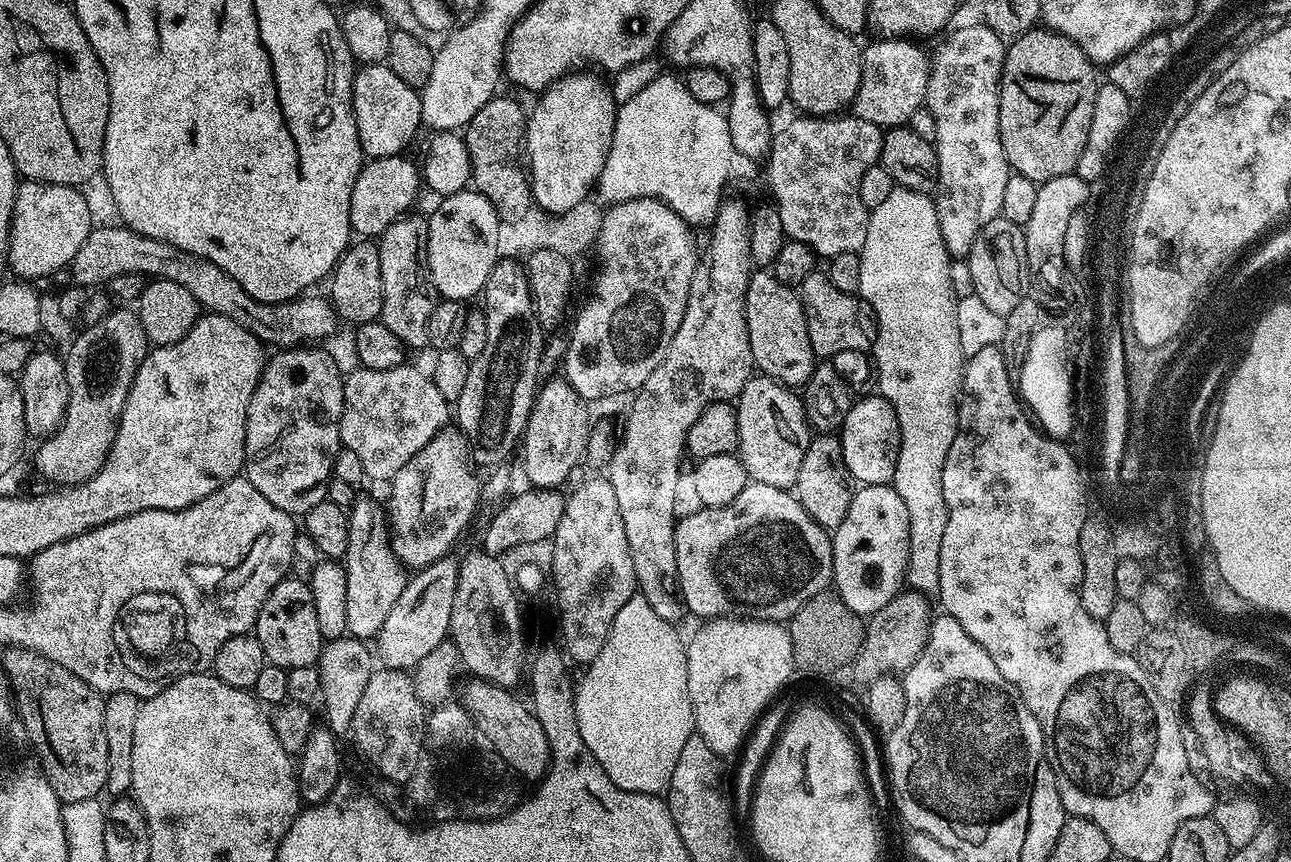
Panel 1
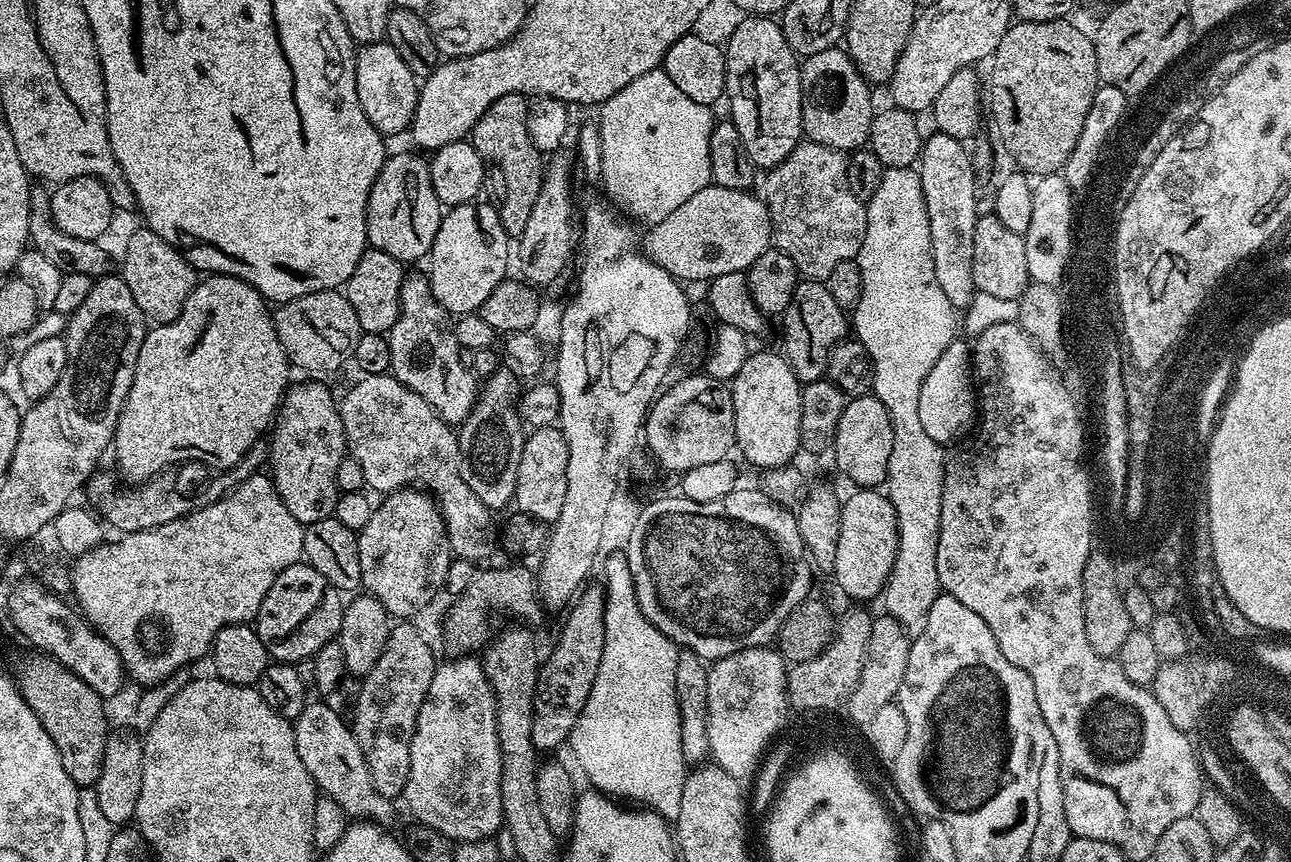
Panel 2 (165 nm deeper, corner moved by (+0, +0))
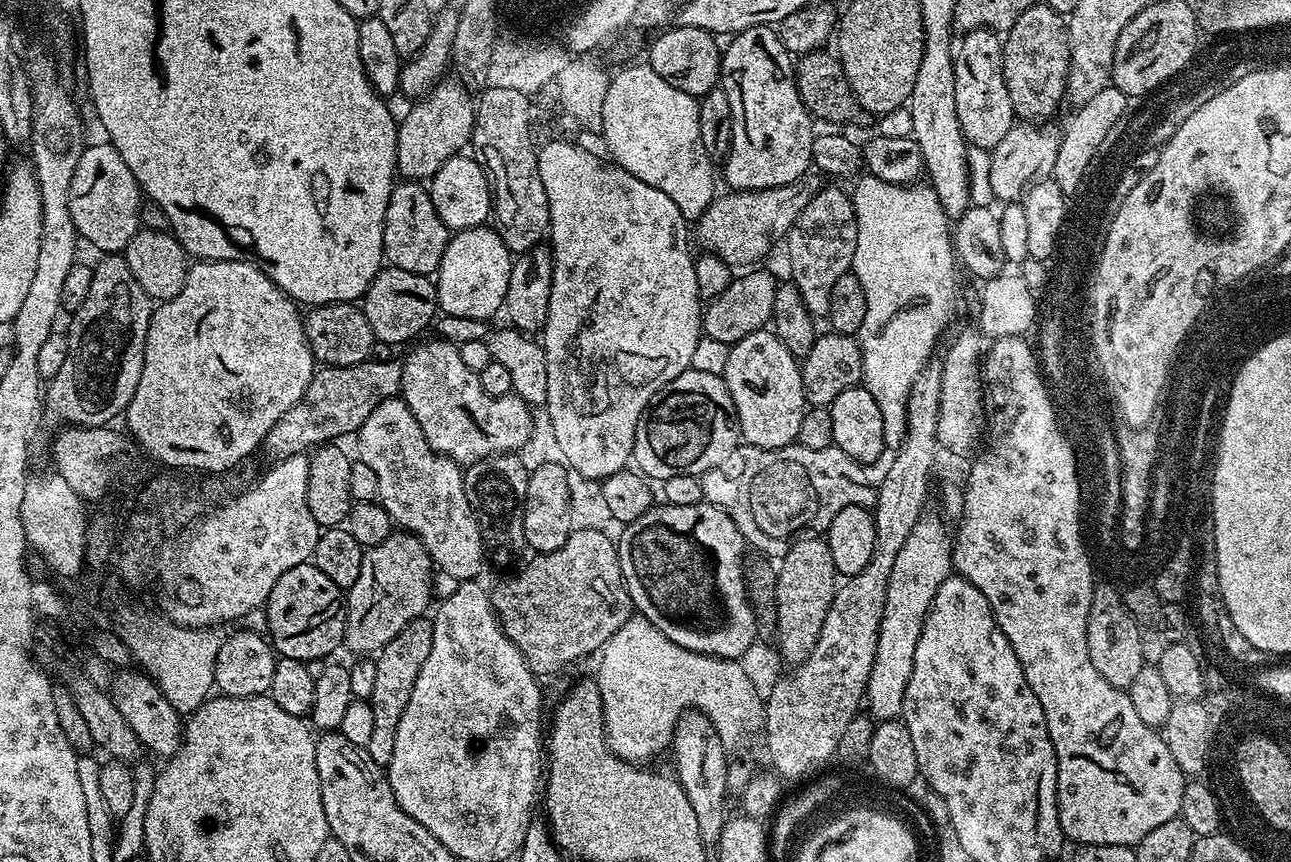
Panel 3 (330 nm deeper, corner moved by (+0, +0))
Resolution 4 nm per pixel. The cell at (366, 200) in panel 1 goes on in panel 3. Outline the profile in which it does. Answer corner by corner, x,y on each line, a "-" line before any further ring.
404,180
392,189
392,197
386,210
384,223
384,258
391,267
398,270
410,270
410,274
431,277
442,262
442,254
450,239
450,229
438,218
438,210
434,210
431,191
423,183
415,180

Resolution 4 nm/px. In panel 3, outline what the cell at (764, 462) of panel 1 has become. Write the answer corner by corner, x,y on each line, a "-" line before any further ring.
761,330
746,334
727,349
722,375
734,398
743,443
763,448
781,448
796,443
798,426
806,411
802,374
797,357
782,346
776,333

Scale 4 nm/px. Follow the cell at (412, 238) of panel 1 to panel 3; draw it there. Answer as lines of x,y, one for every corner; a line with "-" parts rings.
421,339
415,345
417,348
408,357
403,357
404,369
400,383
402,399
406,402
406,406
410,406
414,418
418,418
418,426
422,426
422,434
426,434
426,442
430,442
434,451
449,456
461,466
485,460
487,456
499,456
501,452
515,453
520,450
516,448
522,447
532,436
534,412
529,404
515,394
491,396
482,388
478,372
463,362
457,345
449,340
431,339

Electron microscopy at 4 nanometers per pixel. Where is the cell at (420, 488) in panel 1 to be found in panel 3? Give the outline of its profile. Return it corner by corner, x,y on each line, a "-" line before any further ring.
403,530
393,531
384,541
377,545
364,548
364,557
362,558
362,570
358,570
358,578
352,588
346,592
346,619
344,621
344,644
352,652
360,652
361,657
368,658
373,654
379,654
381,650
410,622
421,619
428,608
428,603
434,600
432,580
434,575
434,565
426,546
417,536
411,532

